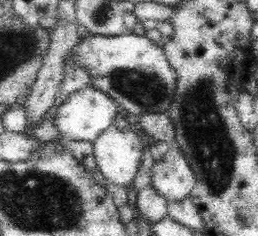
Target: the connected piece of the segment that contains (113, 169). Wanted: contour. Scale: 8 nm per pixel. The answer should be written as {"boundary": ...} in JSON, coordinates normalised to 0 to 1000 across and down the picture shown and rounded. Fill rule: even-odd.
{"boundary":[[[422,530],[357,606],[388,729],[430,784],[512,784],[554,661],[558,606],[535,555],[469,555]]]}

